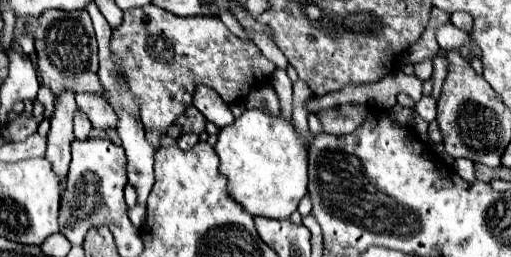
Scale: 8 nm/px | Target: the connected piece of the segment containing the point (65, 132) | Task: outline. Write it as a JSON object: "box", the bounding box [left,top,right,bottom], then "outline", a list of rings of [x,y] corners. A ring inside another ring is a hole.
{"box":[47,93,77,197],"outline":[[[63,93],[57,97],[55,113],[51,117],[51,129],[47,133],[47,159],[53,165],[53,171],[61,177],[63,191],[61,197],[65,195],[65,185],[67,185],[67,169],[71,161],[69,153],[69,143],[75,139],[73,137],[73,113],[77,109],[75,95],[73,93]]]}

